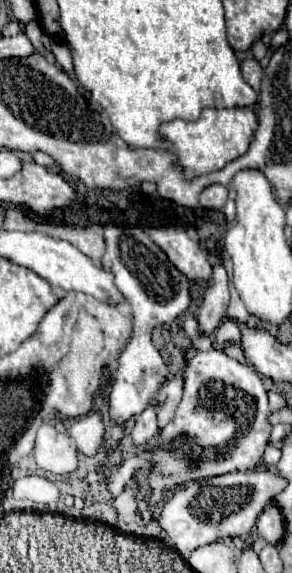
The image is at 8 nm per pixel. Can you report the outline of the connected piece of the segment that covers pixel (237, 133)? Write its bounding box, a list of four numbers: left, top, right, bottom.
[160,108,258,180]

